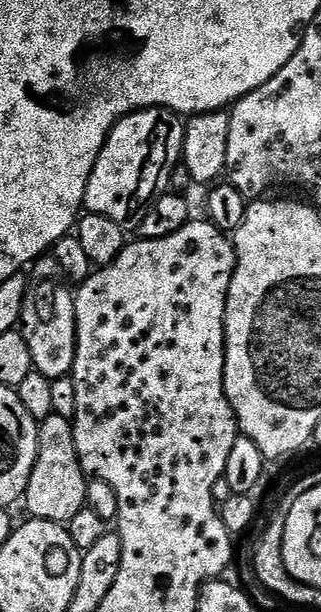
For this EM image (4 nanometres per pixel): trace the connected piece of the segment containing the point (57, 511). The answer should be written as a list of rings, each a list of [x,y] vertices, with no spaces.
[[[52,413],[38,425],[40,428],[38,432],[38,456],[34,460],[34,468],[30,472],[30,480],[22,499],[22,506],[29,510],[29,515],[32,518],[41,518],[43,522],[66,524],[70,520],[74,520],[74,516],[78,516],[78,512],[82,512],[86,508],[89,479],[78,460],[78,448],[74,448],[72,419],[63,419],[62,416]]]

